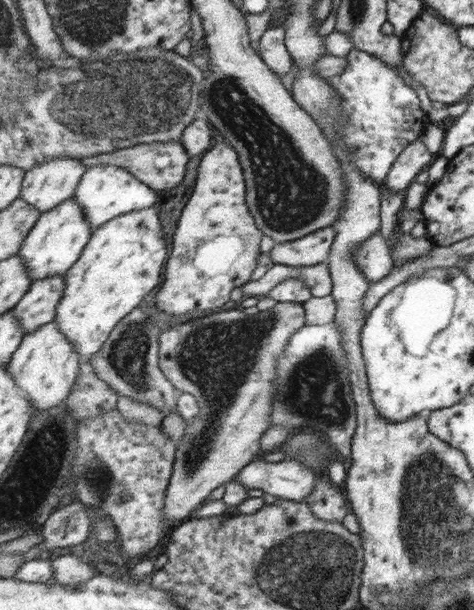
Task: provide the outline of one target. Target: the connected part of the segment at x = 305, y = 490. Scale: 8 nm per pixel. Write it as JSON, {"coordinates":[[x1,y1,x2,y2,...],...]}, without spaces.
{"coordinates":[[299,458,280,463,268,463,258,459,243,467,234,480,250,489,261,489,276,498,304,502,314,491,318,473,302,466]]}

